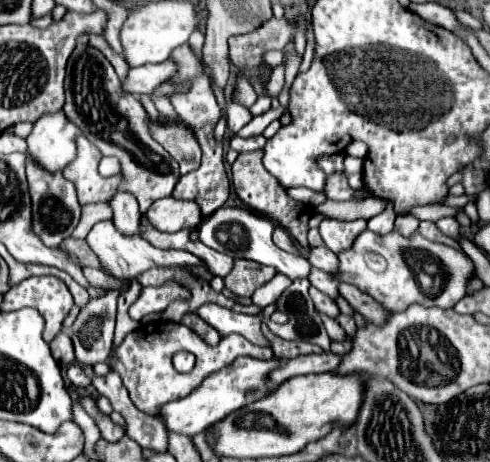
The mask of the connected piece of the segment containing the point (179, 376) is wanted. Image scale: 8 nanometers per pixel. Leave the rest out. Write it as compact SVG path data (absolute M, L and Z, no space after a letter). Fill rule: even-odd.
M152 321L148 325L140 325L136 331L128 333L124 337L124 341L118 347L112 349L108 365L110 365L110 371L116 371L122 377L124 387L128 389L132 403L140 411L156 415L158 405L164 405L168 401L176 401L176 399L190 395L192 389L196 389L202 383L202 377L210 375L212 371L224 369L226 365L230 365L240 355L260 357L260 359L272 359L274 357L270 347L252 345L248 339L244 339L240 335L224 337L218 345L210 347L192 329L188 329L182 323ZM182 349L196 355L196 365L190 373L178 373L172 367L172 355L176 351L182 351Z

